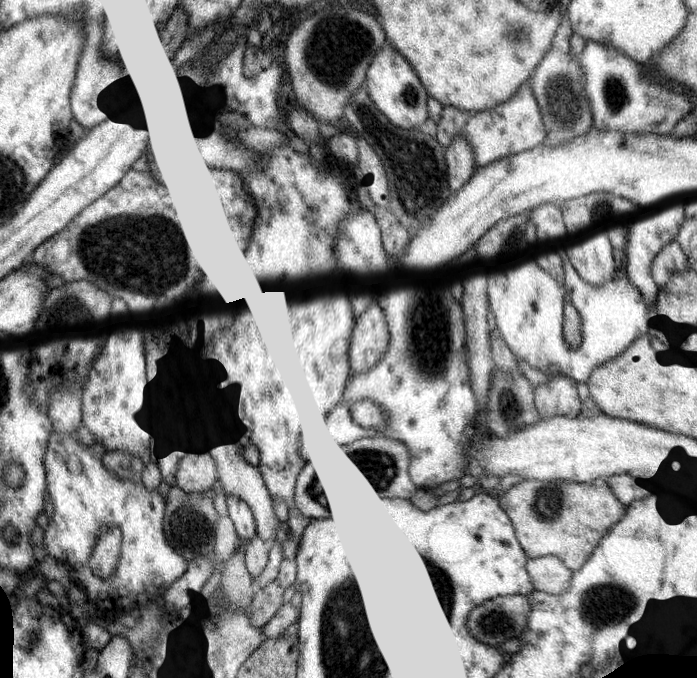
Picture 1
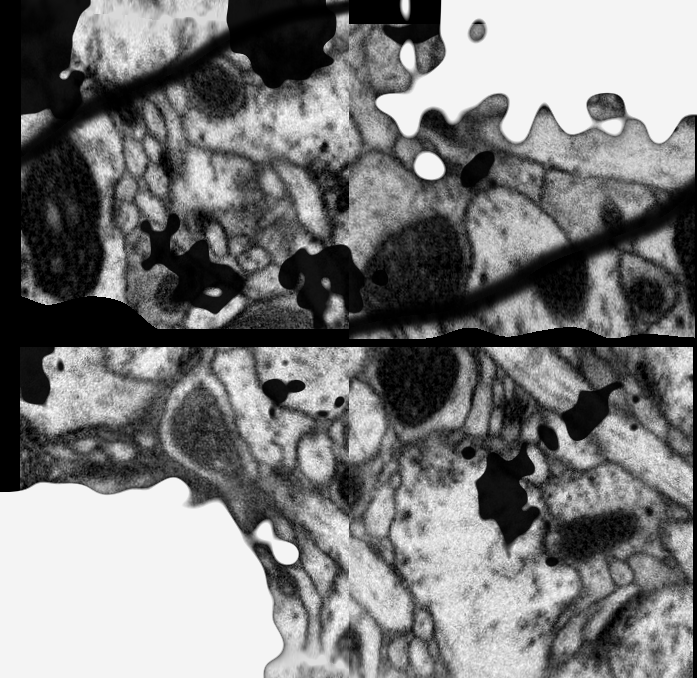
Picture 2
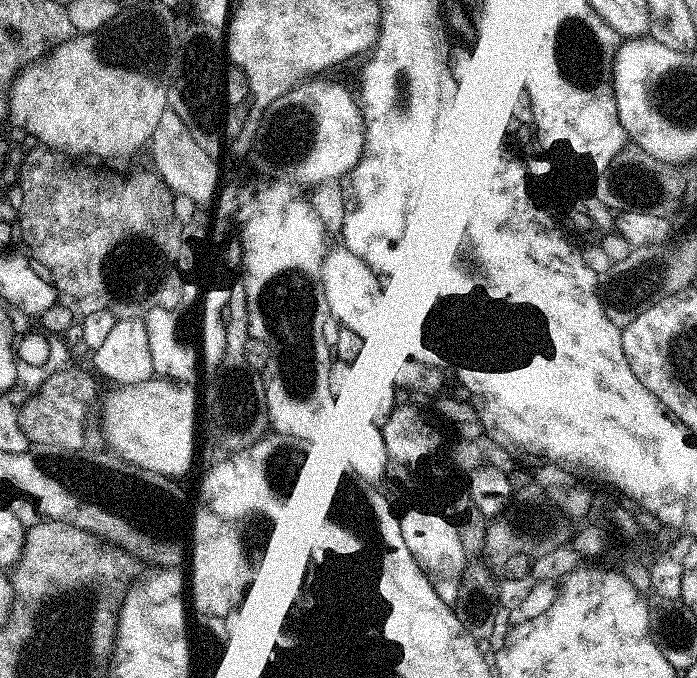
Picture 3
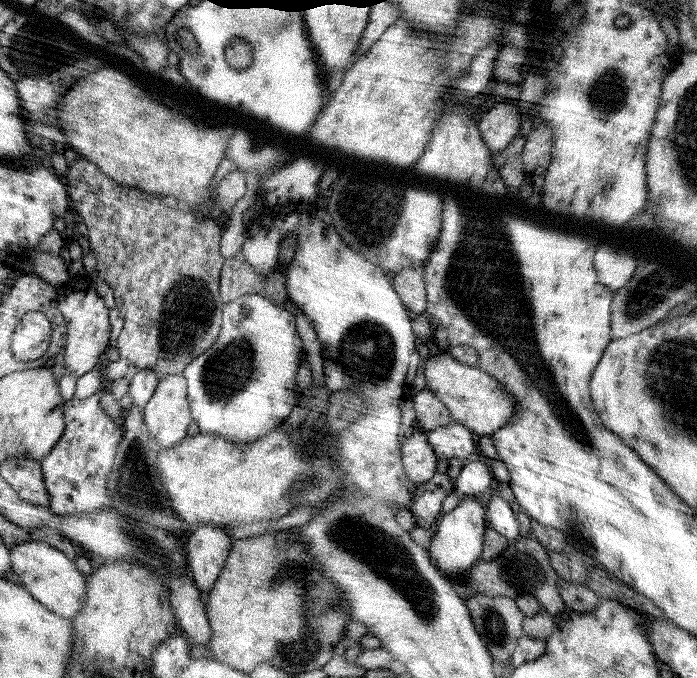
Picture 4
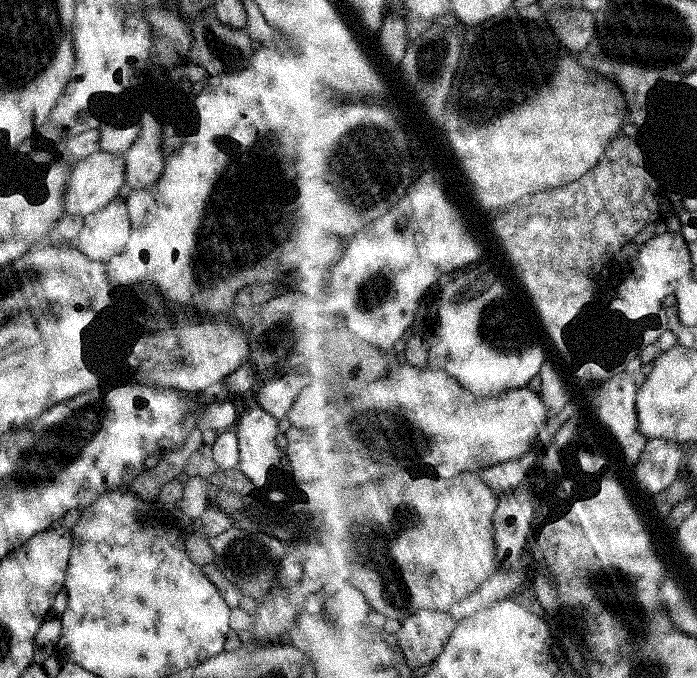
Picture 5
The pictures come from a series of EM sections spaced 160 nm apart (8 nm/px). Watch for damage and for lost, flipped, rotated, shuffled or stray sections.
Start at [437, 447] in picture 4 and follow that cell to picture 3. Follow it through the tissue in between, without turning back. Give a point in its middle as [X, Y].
[412, 375]

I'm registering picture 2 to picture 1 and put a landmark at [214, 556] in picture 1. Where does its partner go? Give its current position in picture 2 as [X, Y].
[204, 122]

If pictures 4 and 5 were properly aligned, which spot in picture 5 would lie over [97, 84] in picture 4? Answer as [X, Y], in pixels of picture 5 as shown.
[614, 77]

